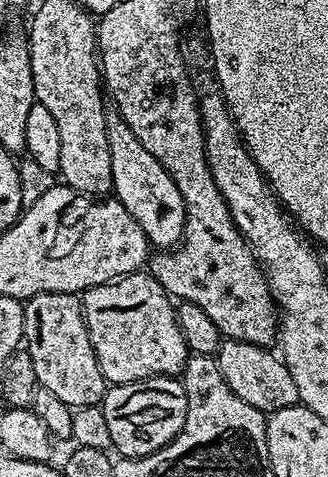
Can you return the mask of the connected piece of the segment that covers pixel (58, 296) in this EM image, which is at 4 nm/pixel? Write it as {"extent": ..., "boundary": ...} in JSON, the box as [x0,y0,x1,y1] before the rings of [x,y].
{"extent":[24,293,107,410],"boundary":[[[49,293],[28,303],[24,337],[36,381],[44,391],[75,410],[100,405],[107,381],[94,354],[82,299],[76,293]]]}

